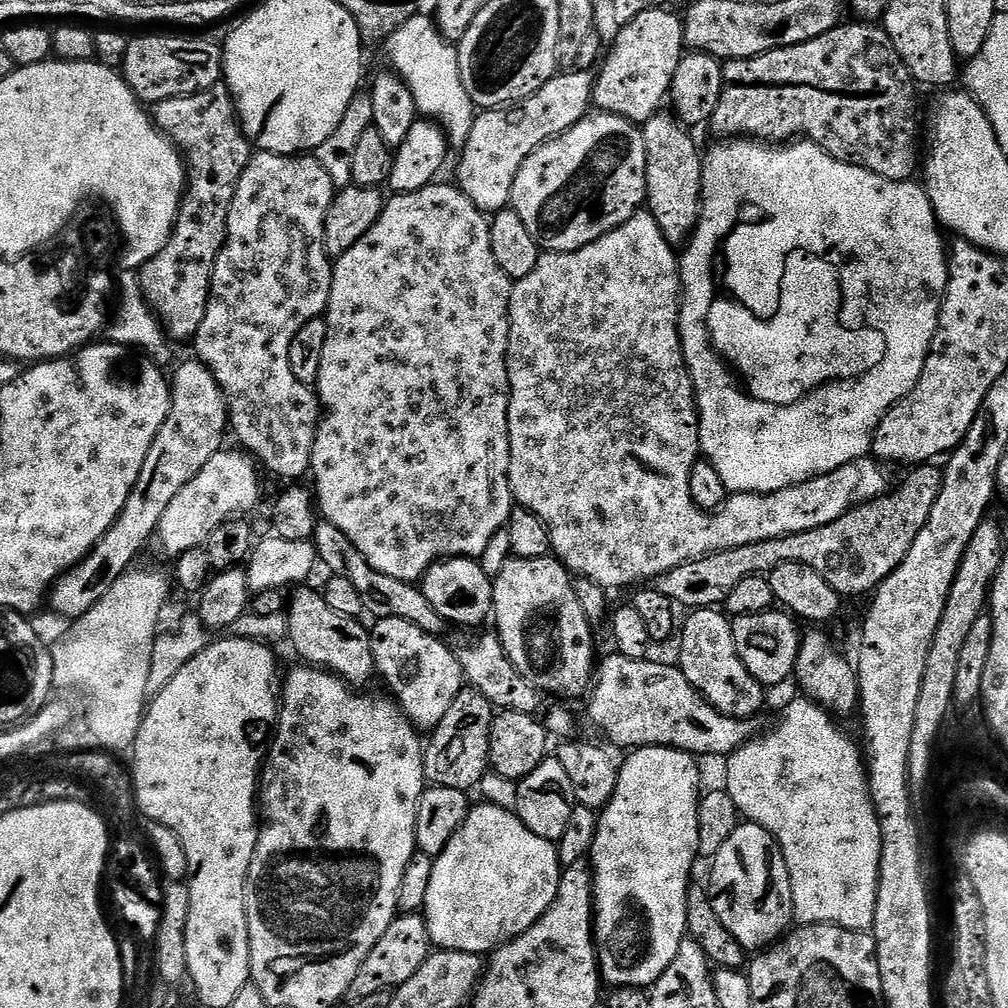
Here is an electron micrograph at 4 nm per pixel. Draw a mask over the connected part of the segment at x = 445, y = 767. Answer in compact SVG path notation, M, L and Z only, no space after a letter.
M465 687L454 698L454 706L446 712L446 718L431 729L424 750L424 778L429 785L454 790L472 790L489 771L488 751L490 730L494 719L492 703L475 688Z

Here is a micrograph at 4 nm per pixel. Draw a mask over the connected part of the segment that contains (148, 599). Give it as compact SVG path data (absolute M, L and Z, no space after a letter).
M133 567L122 573L112 588L97 604L71 625L68 637L54 648L54 681L64 688L77 688L84 695L88 707L88 728L96 735L101 749L112 754L127 753L136 742L140 723L144 721L150 695L147 682L150 679L152 647L155 646L160 615L168 600L168 580L152 568Z

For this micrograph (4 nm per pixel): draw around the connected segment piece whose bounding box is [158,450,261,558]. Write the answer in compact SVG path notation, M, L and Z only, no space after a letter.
M221 450L202 466L202 470L166 506L158 529L158 541L171 558L178 558L191 549L207 545L210 534L223 524L247 517L260 504L260 472L257 461L247 451Z

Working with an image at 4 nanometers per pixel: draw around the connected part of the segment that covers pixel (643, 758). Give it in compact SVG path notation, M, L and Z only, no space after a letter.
M638 748L632 756L623 761L620 766L620 777L616 793L611 802L599 813L599 825L596 840L590 853L590 864L594 869L594 895L596 897L596 915L594 917L594 931L596 933L596 956L600 959L600 975L605 985L613 984L616 990L648 990L656 984L662 974L674 962L682 942L686 939L688 921L690 919L690 895L688 896L688 879L692 876L692 867L700 856L698 842L698 810L700 809L700 768L697 757L689 752L680 752L677 748Z

